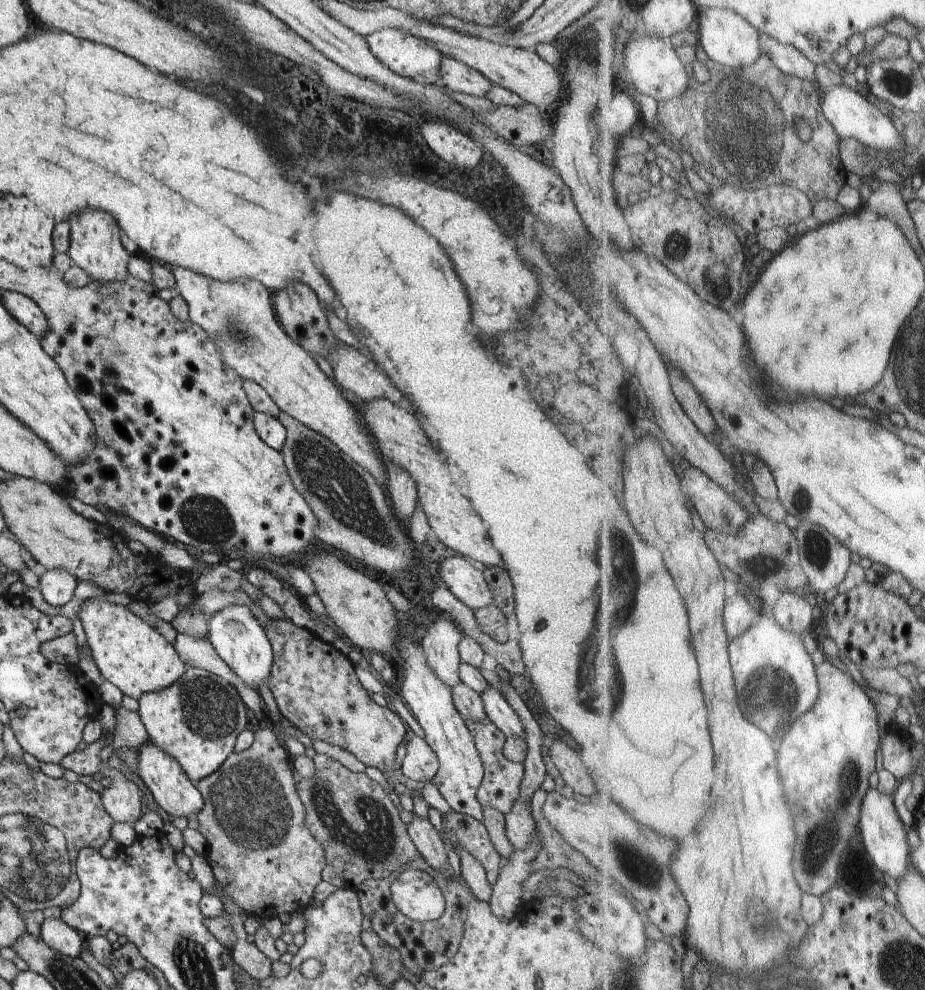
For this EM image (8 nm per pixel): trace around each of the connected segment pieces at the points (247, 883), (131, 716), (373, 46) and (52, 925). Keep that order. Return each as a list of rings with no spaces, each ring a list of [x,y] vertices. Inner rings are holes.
[[[258,730],[255,733],[254,743],[246,751],[240,753],[233,753],[223,764],[218,768],[217,772],[211,773],[203,780],[199,780],[197,790],[202,794],[205,806],[202,811],[198,813],[198,820],[200,821],[200,828],[198,829],[202,836],[206,839],[207,851],[205,858],[208,861],[214,877],[216,878],[217,887],[216,894],[222,900],[231,899],[235,904],[238,904],[248,914],[260,918],[261,921],[278,917],[280,914],[304,913],[310,906],[314,905],[313,894],[316,886],[322,882],[321,873],[326,865],[325,849],[316,837],[310,833],[309,828],[305,824],[306,810],[302,805],[296,786],[298,784],[298,776],[290,765],[290,756],[287,749],[280,744],[274,730]]]
[[[124,707],[115,709],[117,724],[113,732],[116,746],[128,746],[140,749],[149,742],[148,734],[142,725],[138,712],[131,712]]]
[[[381,29],[365,37],[373,56],[399,76],[426,84],[440,84],[441,63],[444,54],[423,39],[401,29]]]
[[[49,912],[41,925],[41,940],[53,952],[71,958],[81,957],[86,948],[86,942],[77,931],[67,926],[61,918],[51,916]]]

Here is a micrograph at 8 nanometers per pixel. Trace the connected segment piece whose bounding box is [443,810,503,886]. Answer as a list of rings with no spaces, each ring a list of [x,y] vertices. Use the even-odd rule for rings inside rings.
[[[452,810],[444,814],[443,819],[445,833],[452,842],[453,848],[458,852],[457,846],[453,843],[459,841],[463,848],[484,867],[488,882],[493,886],[497,882],[503,860],[491,842],[485,825],[470,816],[452,812]]]

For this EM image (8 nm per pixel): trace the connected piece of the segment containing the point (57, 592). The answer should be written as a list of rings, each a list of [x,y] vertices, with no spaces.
[[[59,569],[47,570],[40,578],[39,592],[47,604],[56,608],[62,607],[75,598],[77,582],[68,572]]]

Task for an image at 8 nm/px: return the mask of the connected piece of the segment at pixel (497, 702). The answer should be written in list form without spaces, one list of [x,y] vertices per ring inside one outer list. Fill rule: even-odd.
[[[488,686],[485,692],[481,693],[481,698],[488,719],[506,738],[518,737],[526,741],[527,733],[518,714],[516,714],[502,694],[498,693],[492,686]]]

